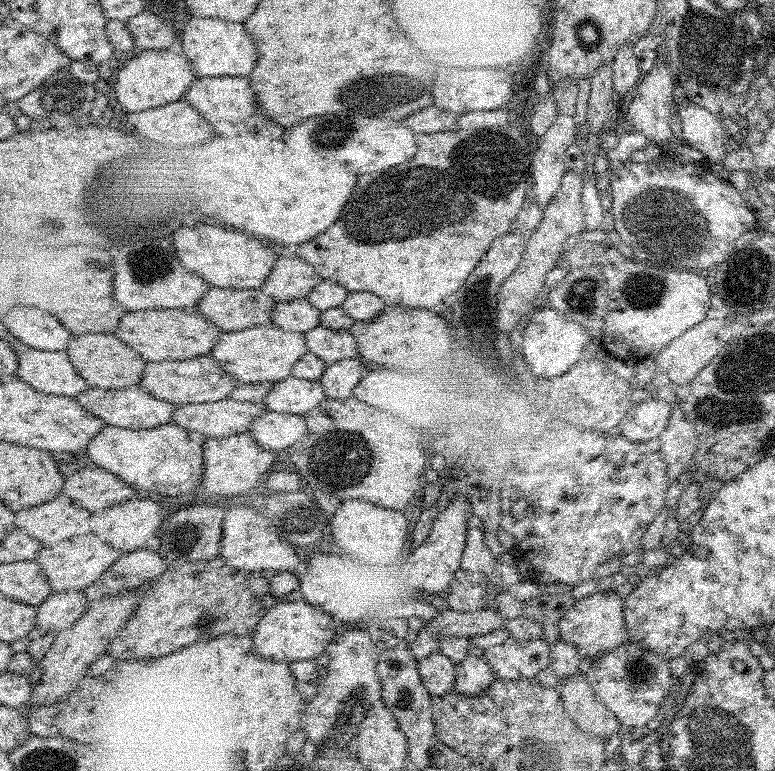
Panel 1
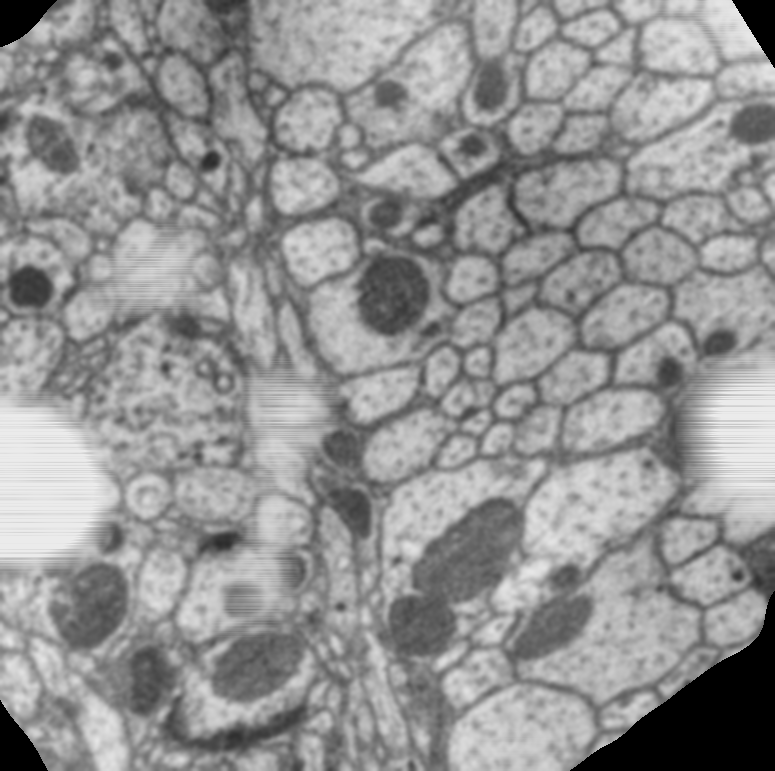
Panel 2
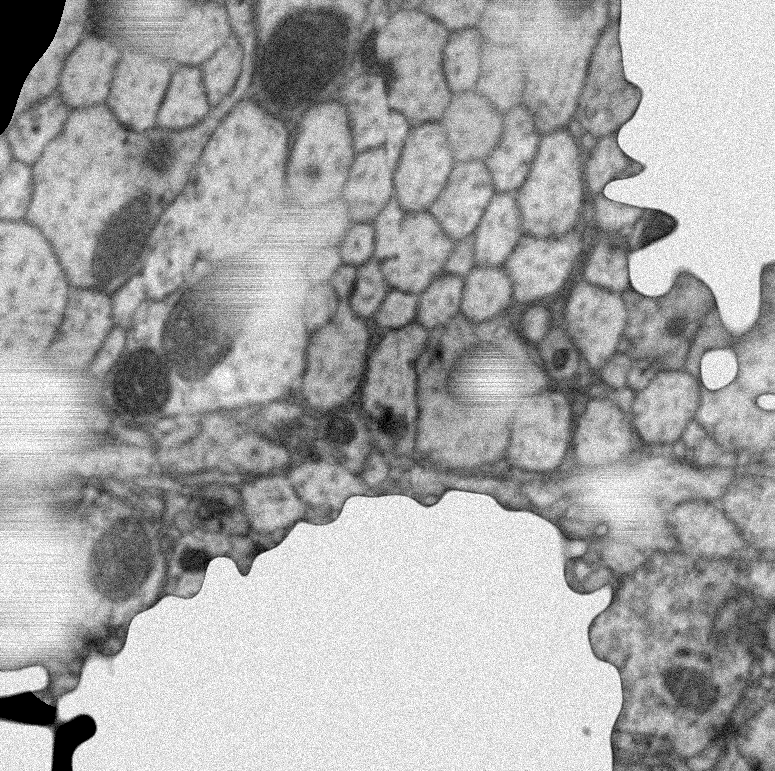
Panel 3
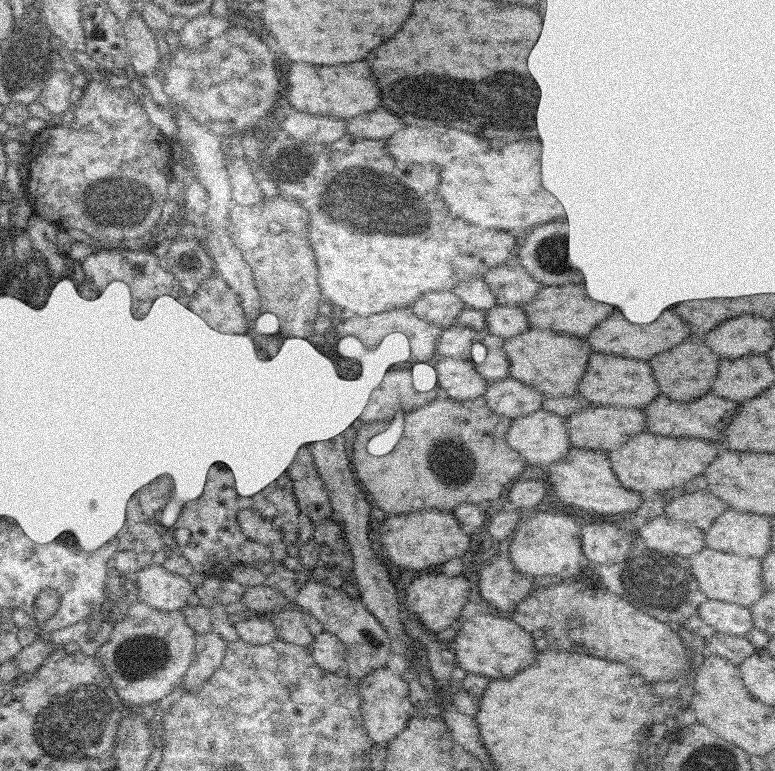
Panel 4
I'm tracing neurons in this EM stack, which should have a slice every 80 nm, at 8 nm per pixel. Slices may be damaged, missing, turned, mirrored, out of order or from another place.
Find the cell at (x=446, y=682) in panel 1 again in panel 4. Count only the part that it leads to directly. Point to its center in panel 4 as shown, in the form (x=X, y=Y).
(x=326, y=651)

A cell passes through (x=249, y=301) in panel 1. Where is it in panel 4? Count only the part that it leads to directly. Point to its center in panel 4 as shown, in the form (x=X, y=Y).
(x=571, y=310)

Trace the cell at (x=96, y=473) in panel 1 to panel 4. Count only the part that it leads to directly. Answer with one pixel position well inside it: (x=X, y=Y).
(x=699, y=508)

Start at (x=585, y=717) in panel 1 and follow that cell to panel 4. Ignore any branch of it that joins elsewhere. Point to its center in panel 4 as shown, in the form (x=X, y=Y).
(x=206, y=655)

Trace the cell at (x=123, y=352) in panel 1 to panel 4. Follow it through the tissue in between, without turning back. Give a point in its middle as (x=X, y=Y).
(x=684, y=372)

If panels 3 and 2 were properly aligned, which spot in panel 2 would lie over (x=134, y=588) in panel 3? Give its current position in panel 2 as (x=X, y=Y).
(x=227, y=664)

